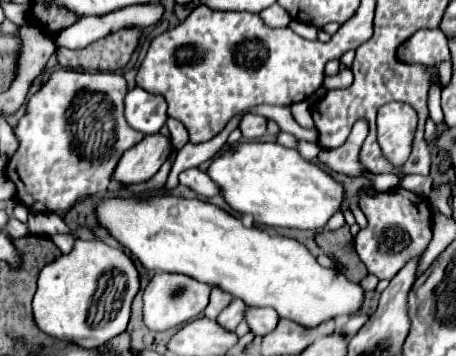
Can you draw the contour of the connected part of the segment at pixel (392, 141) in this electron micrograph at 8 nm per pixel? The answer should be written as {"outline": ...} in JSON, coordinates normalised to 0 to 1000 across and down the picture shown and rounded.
{"outline":[[[853,287],[827,320],[827,388],[840,433],[866,466],[901,433],[906,376],[914,365],[914,315],[897,292]]]}

